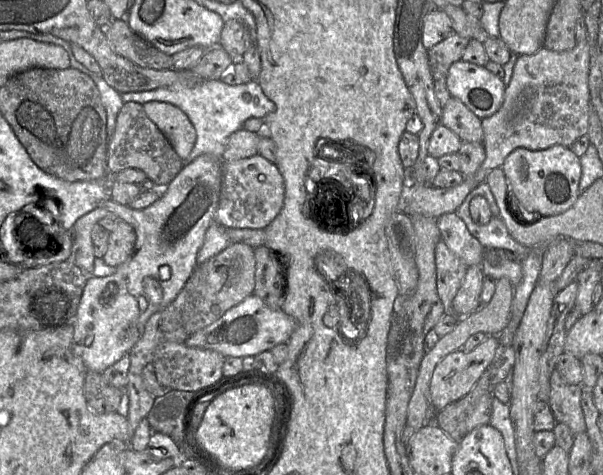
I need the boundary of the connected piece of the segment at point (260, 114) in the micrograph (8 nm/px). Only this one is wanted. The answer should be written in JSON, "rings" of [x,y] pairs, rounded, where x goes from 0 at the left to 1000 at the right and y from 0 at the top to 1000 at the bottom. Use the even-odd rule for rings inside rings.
{"rings":[[[365,166],[340,168],[322,183],[280,181],[201,200],[206,217],[279,215],[308,238],[323,267],[327,291],[315,326],[303,337],[305,347],[333,326],[348,326],[360,337],[368,337],[378,293],[385,280],[403,269],[410,251],[436,248],[456,232],[456,219],[438,198],[426,168],[416,168],[398,179],[378,179]]]}

